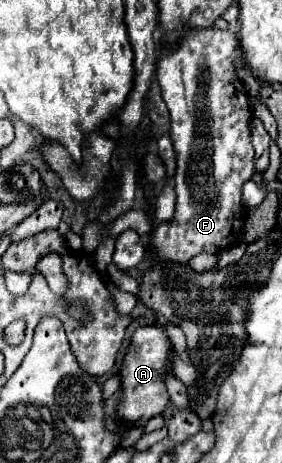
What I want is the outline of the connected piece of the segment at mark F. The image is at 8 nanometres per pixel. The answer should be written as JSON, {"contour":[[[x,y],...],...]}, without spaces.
{"contour":[[[208,28],[208,30],[192,30],[192,34],[184,34],[184,42],[180,42],[180,46],[176,46],[176,50],[164,50],[164,46],[160,46],[160,58],[158,58],[158,68],[156,68],[156,80],[160,82],[162,88],[162,98],[170,110],[170,118],[172,118],[172,126],[170,126],[170,136],[174,142],[174,150],[178,156],[178,168],[174,174],[174,190],[176,190],[176,212],[174,212],[174,220],[172,222],[158,222],[158,226],[152,232],[152,246],[158,252],[158,256],[186,264],[190,258],[194,258],[200,252],[208,252],[208,254],[218,254],[228,250],[230,246],[234,246],[240,240],[240,232],[242,232],[242,216],[244,216],[244,208],[242,208],[242,200],[240,200],[240,190],[242,184],[246,180],[250,180],[252,172],[254,172],[254,148],[252,148],[252,140],[250,140],[250,120],[252,120],[252,104],[250,104],[250,96],[244,88],[244,84],[238,80],[236,72],[234,72],[234,48],[238,46],[238,36],[232,30],[218,30],[218,28]]]}

